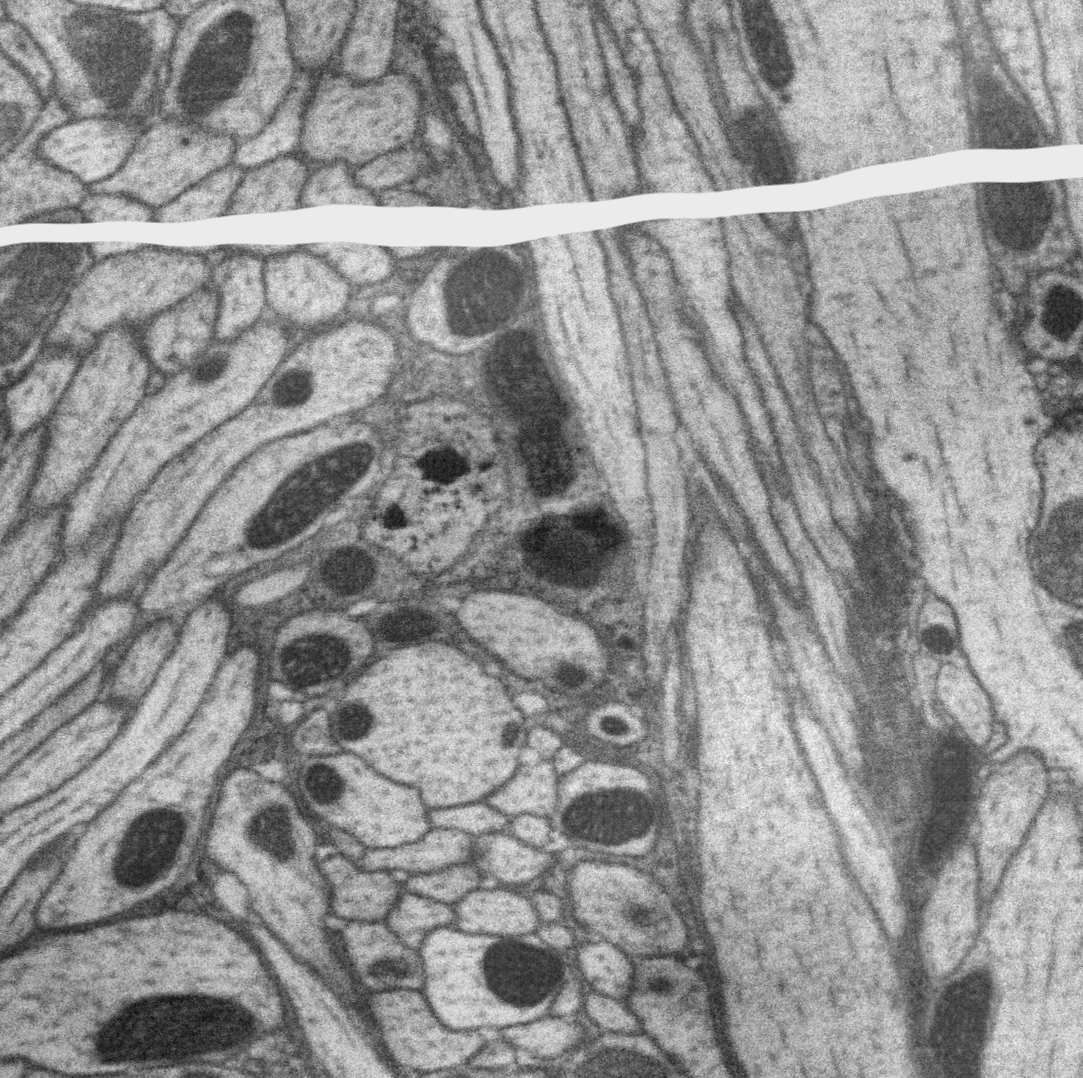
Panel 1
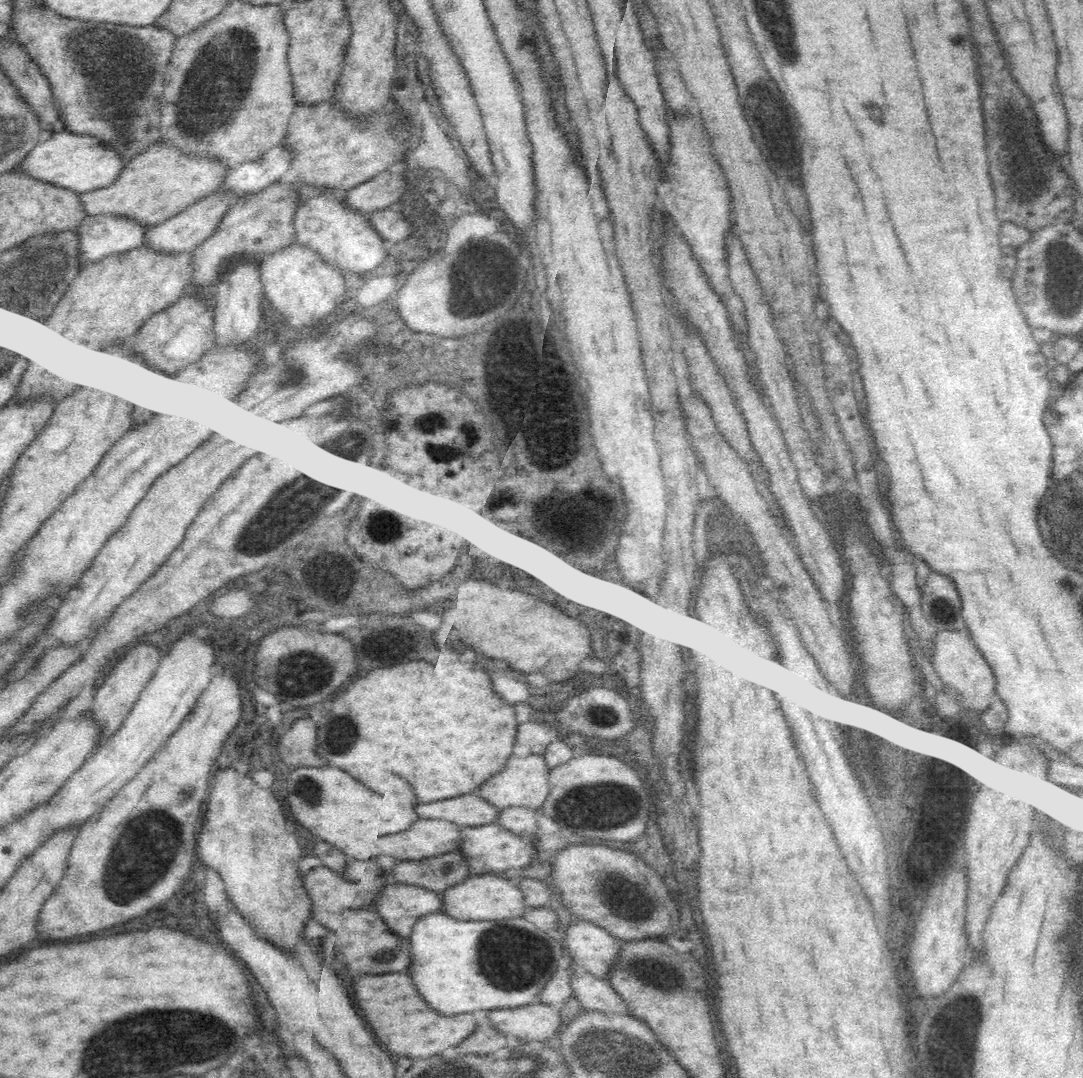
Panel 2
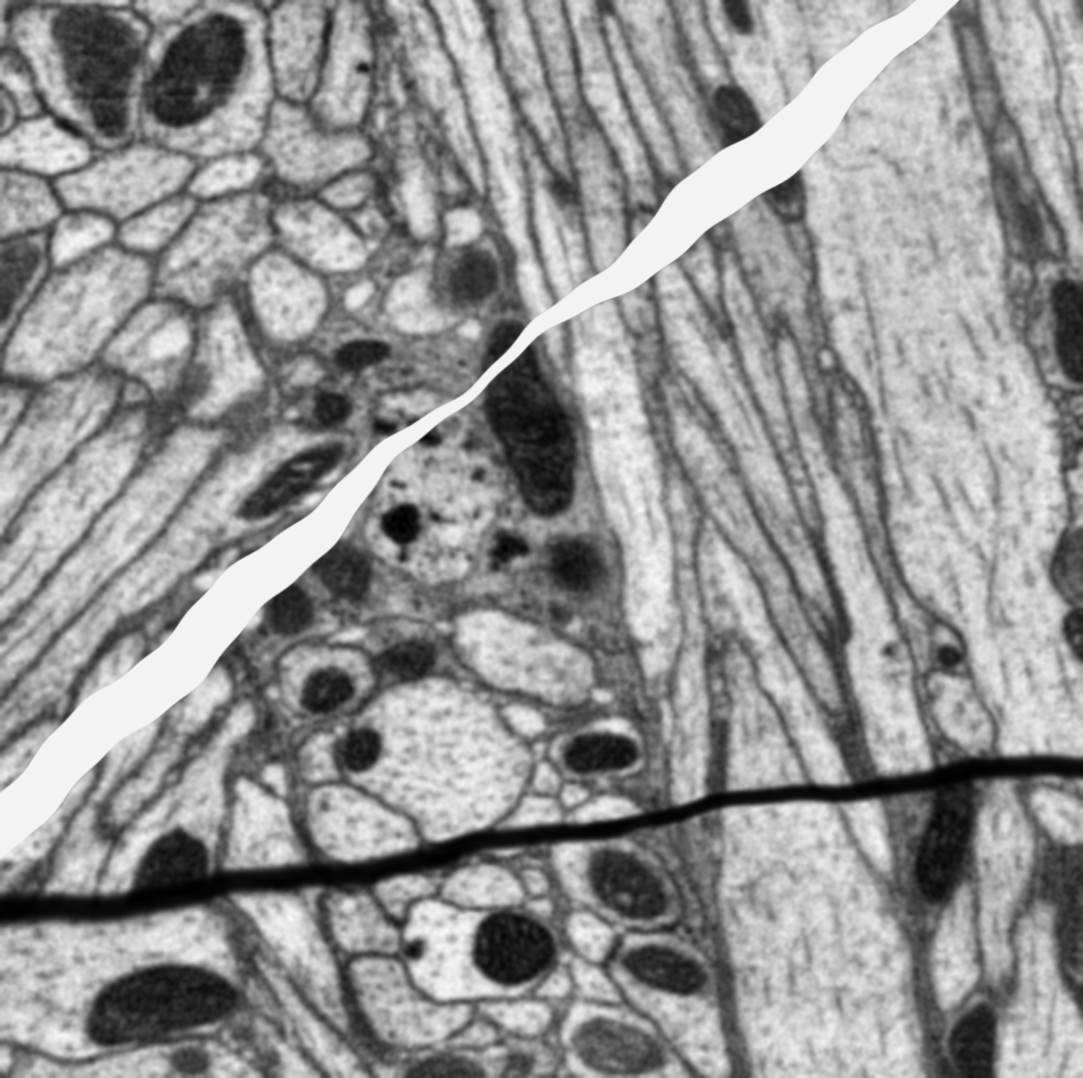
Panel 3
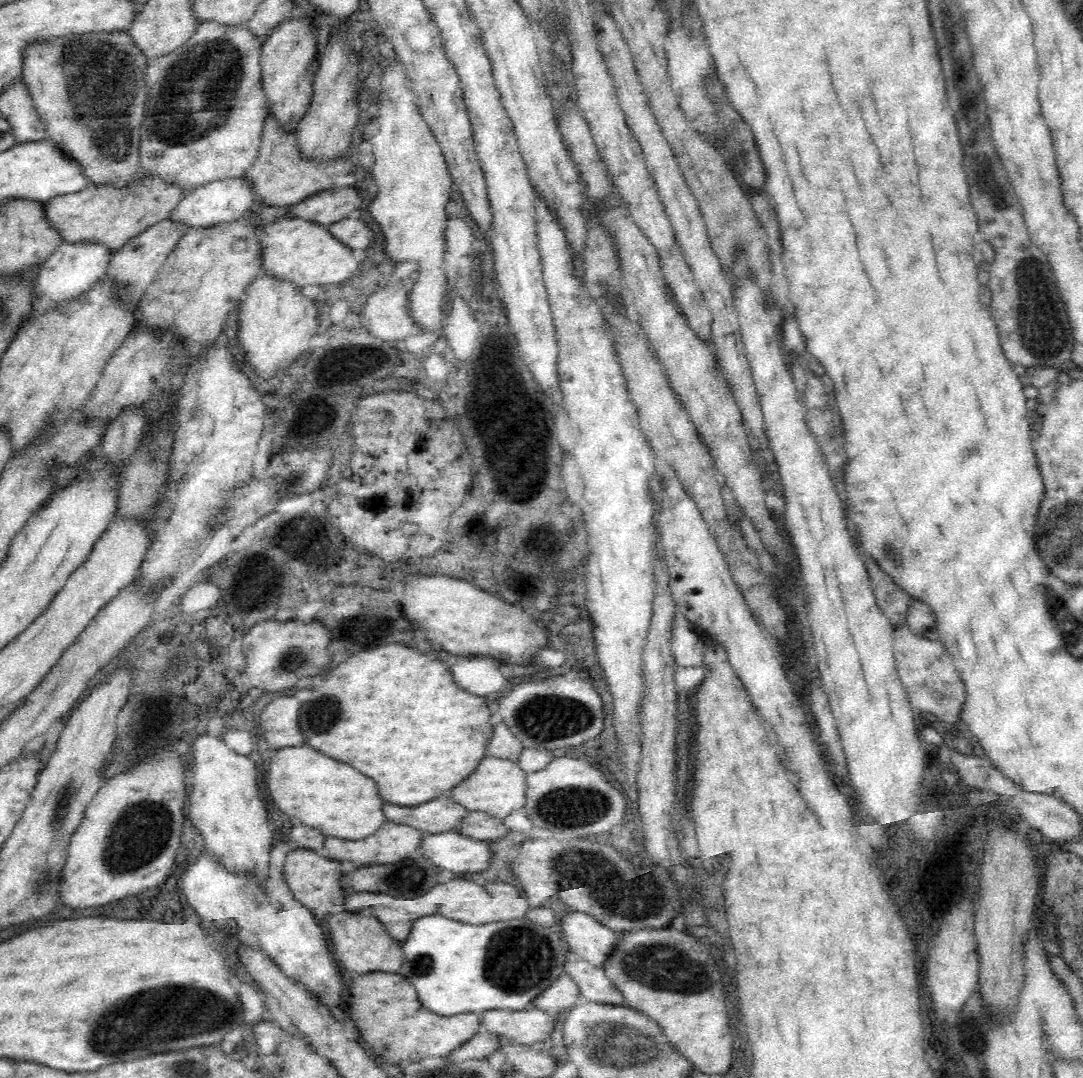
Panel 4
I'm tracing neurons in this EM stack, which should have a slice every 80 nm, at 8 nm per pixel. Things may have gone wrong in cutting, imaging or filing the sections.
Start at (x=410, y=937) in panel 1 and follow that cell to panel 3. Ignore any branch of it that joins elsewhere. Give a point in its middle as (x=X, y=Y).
(x=395, y=889)

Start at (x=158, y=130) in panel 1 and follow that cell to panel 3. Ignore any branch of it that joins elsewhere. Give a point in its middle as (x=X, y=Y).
(x=119, y=184)

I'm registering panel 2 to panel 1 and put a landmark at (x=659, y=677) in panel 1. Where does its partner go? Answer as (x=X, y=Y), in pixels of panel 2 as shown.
(x=655, y=669)

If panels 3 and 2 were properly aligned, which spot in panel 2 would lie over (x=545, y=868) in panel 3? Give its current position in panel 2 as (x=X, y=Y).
(x=535, y=879)

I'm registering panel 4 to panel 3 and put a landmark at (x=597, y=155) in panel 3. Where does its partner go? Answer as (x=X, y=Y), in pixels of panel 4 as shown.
(x=600, y=176)

